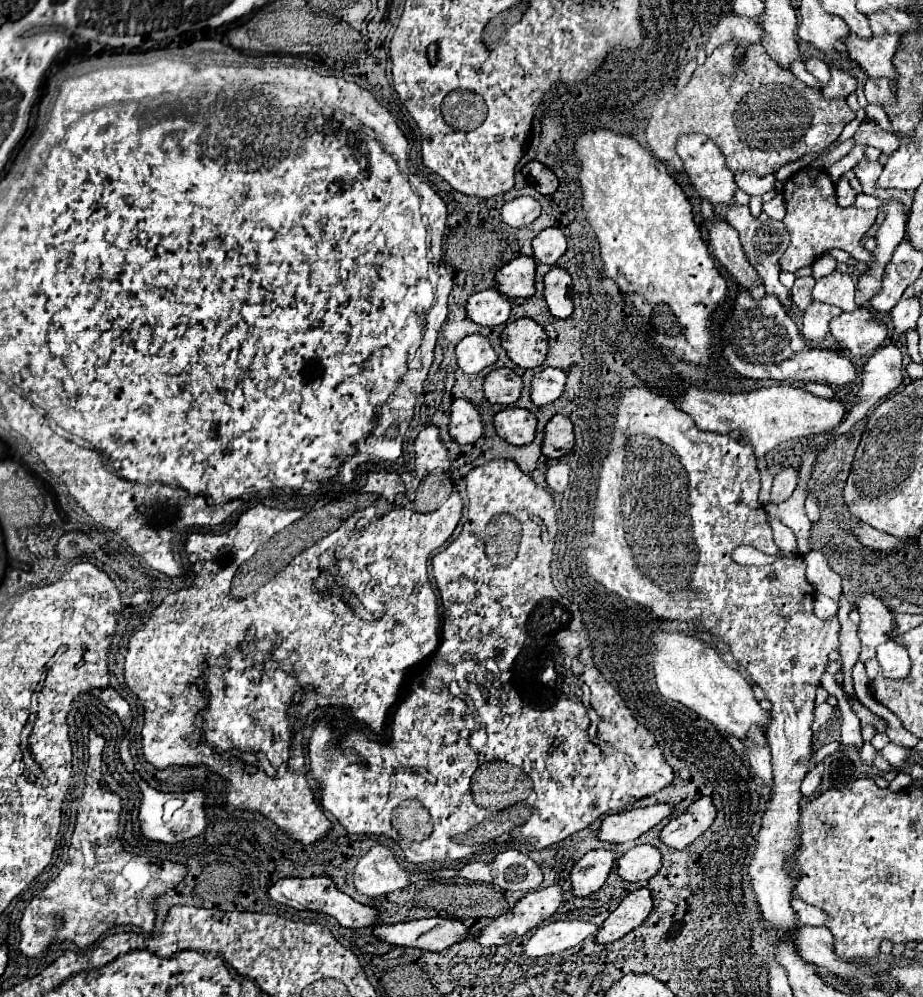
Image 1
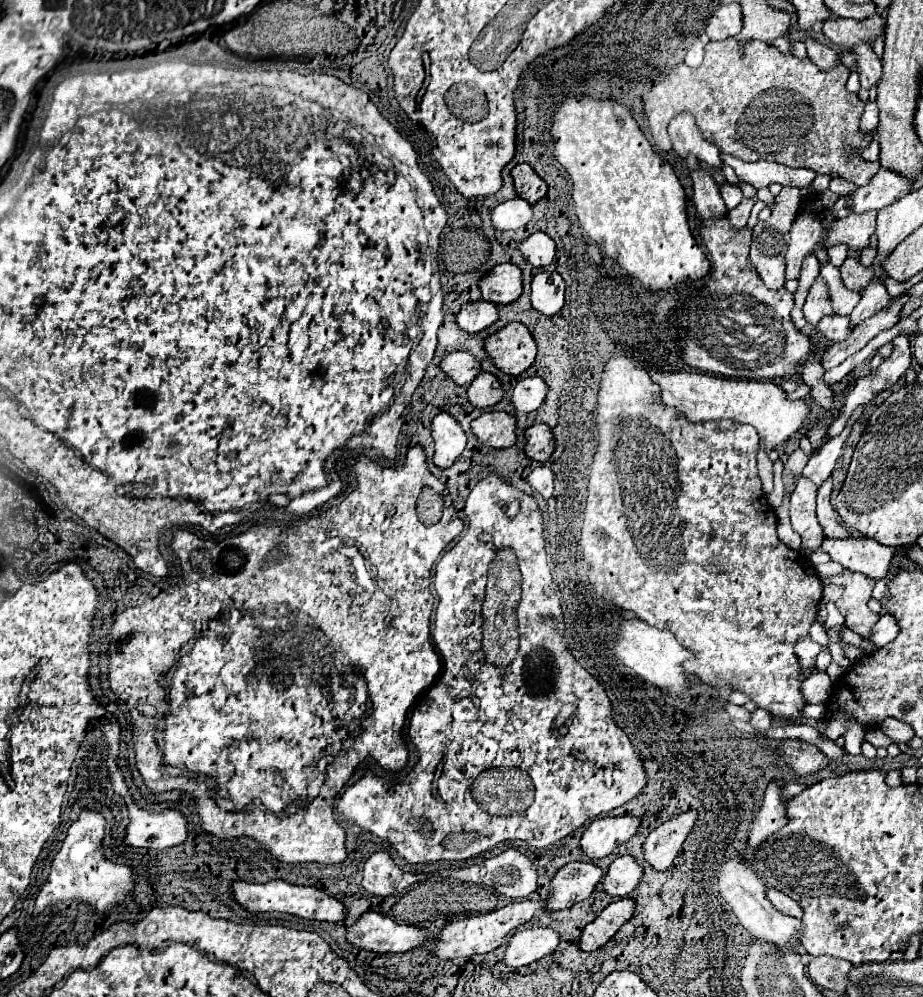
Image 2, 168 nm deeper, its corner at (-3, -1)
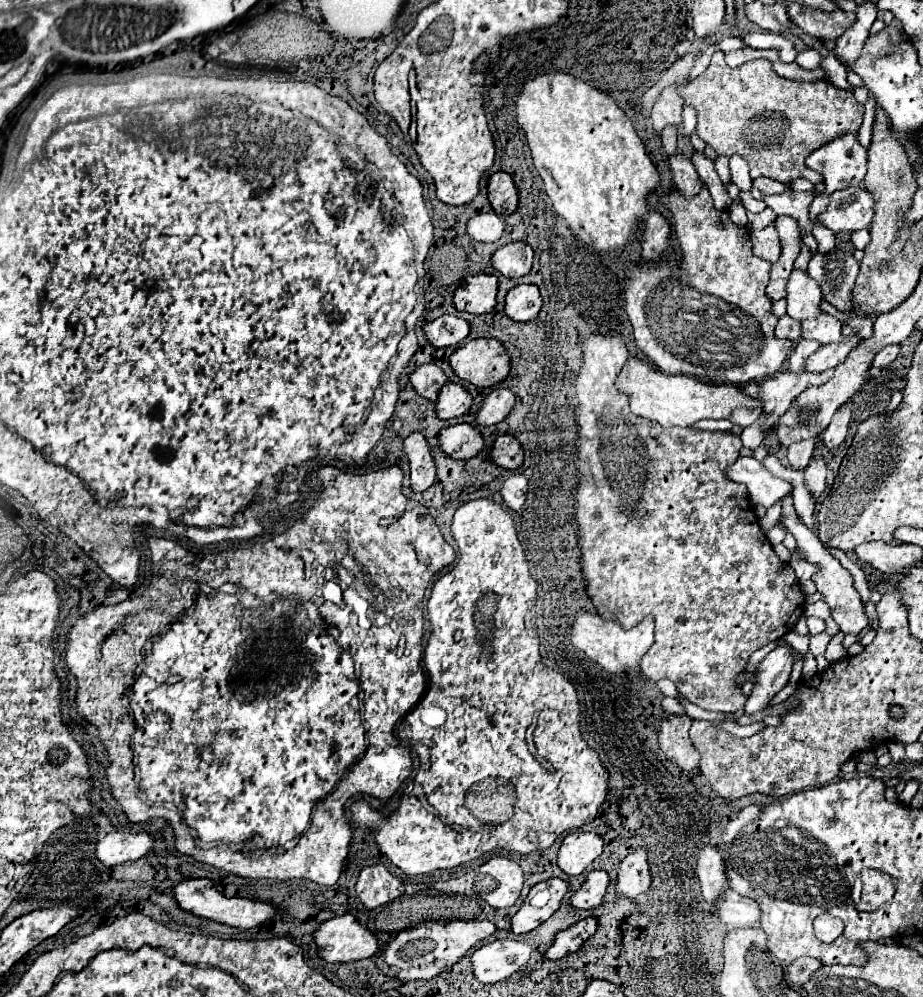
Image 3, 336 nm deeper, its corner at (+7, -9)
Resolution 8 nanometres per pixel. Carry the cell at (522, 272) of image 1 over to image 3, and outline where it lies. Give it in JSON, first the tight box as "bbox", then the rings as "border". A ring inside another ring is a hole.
{"bbox":[454,274,498,314],"border":[[[476,274],[464,278],[454,292],[454,308],[470,314],[486,314],[496,306],[498,278],[490,274]]]}

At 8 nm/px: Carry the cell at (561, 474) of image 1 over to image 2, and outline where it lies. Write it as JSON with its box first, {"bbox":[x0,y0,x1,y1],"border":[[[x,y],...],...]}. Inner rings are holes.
{"bbox":[528,466,552,498],"border":[[[540,466],[536,470],[532,470],[532,474],[528,476],[528,482],[544,496],[550,498],[552,496],[552,470],[546,466]]]}

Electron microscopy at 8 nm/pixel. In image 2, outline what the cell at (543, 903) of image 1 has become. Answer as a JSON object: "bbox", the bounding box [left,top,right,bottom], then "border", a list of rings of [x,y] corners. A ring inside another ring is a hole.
{"bbox":[430,900,544,958],"border":[[[522,900],[522,902],[512,902],[504,908],[498,908],[494,912],[482,914],[482,916],[472,916],[472,918],[464,918],[464,920],[454,920],[450,922],[438,936],[436,940],[430,944],[430,948],[434,950],[434,954],[438,958],[460,958],[460,956],[472,956],[472,954],[486,954],[496,950],[498,946],[502,946],[508,938],[508,934],[516,928],[520,928],[522,924],[530,922],[534,918],[534,914],[538,910],[544,908],[544,900]]]}

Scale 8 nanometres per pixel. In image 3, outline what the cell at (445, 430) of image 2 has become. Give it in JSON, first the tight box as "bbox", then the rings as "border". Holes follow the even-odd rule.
{"bbox":[404,432,436,492],"border":[[[414,432],[404,440],[404,452],[410,464],[410,488],[414,492],[424,492],[434,484],[436,468],[430,454],[430,446],[422,432]]]}

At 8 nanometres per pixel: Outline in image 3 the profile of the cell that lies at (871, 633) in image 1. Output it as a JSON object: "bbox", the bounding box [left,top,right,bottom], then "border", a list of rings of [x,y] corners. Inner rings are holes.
{"bbox":[780,496,868,634],"border":[[[784,496],[782,500],[782,516],[780,516],[780,522],[782,526],[796,538],[798,542],[798,550],[802,552],[804,560],[806,562],[814,562],[818,566],[818,572],[812,576],[812,580],[816,582],[818,586],[818,592],[824,594],[824,602],[828,602],[828,606],[832,608],[832,618],[836,620],[836,624],[840,626],[840,630],[844,634],[860,634],[860,630],[864,626],[868,626],[868,616],[864,614],[864,606],[862,606],[862,600],[860,600],[860,594],[856,592],[854,588],[854,578],[852,574],[820,544],[818,536],[804,526],[804,522],[798,518],[794,506],[792,506],[792,496]]]}

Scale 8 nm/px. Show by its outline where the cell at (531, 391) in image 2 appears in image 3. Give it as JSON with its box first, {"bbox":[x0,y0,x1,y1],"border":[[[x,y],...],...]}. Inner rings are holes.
{"bbox":[476,388,516,426],"border":[[[508,388],[492,390],[482,400],[482,406],[476,414],[476,424],[492,426],[492,424],[502,422],[510,414],[510,410],[514,406],[514,400],[516,400],[516,396]]]}

